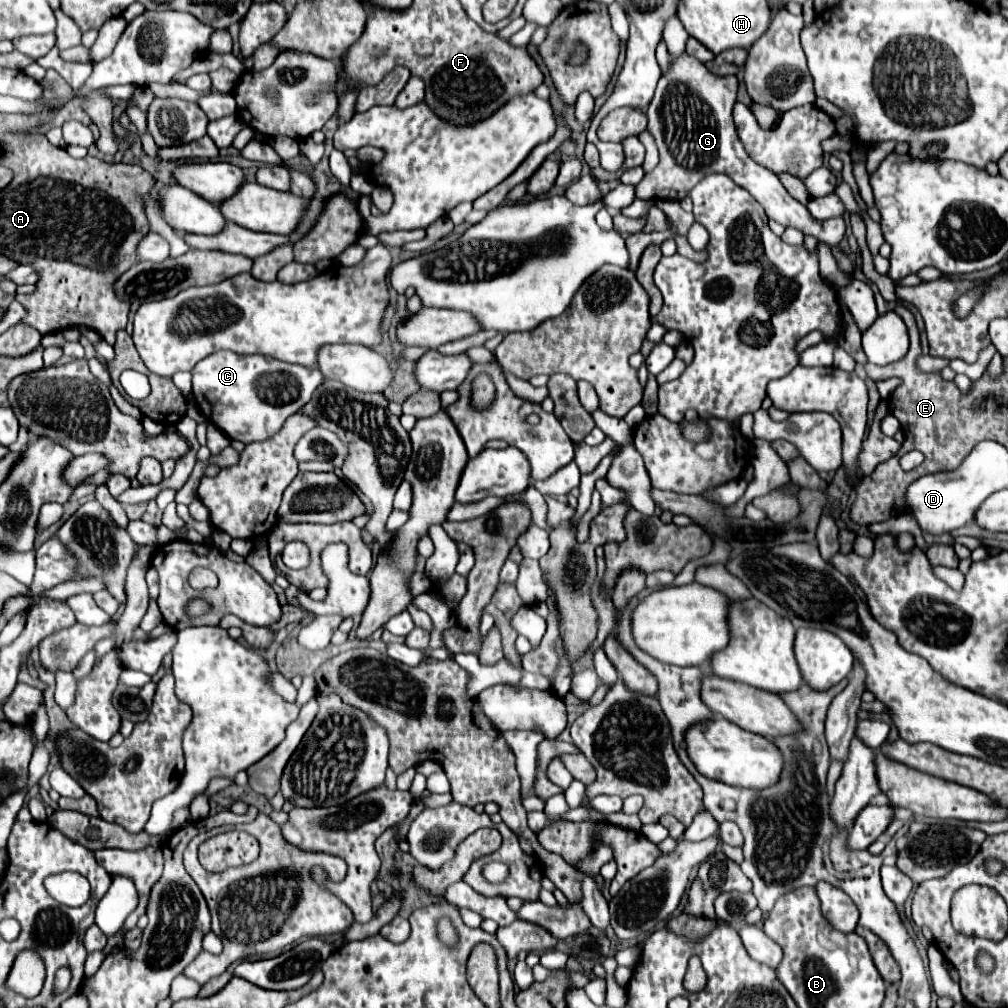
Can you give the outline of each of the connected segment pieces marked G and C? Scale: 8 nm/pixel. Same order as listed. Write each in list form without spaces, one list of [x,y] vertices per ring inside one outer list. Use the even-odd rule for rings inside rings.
[[[689,55],[675,61],[671,73],[665,73],[659,79],[655,97],[647,107],[647,129],[659,147],[659,165],[643,177],[641,185],[637,187],[637,197],[681,201],[697,185],[703,173],[727,173],[737,185],[747,189],[763,205],[765,213],[777,223],[811,233],[827,245],[839,245],[845,235],[843,217],[833,217],[827,221],[813,219],[807,207],[785,191],[777,175],[763,169],[747,155],[731,117],[735,99],[737,77],[713,75],[701,61]]]
[[[219,351],[195,365],[193,395],[207,421],[217,425],[229,439],[253,443],[275,437],[287,417],[297,413],[301,405],[311,401],[315,389],[323,383],[317,369],[283,363],[265,355],[239,355],[233,351]]]

